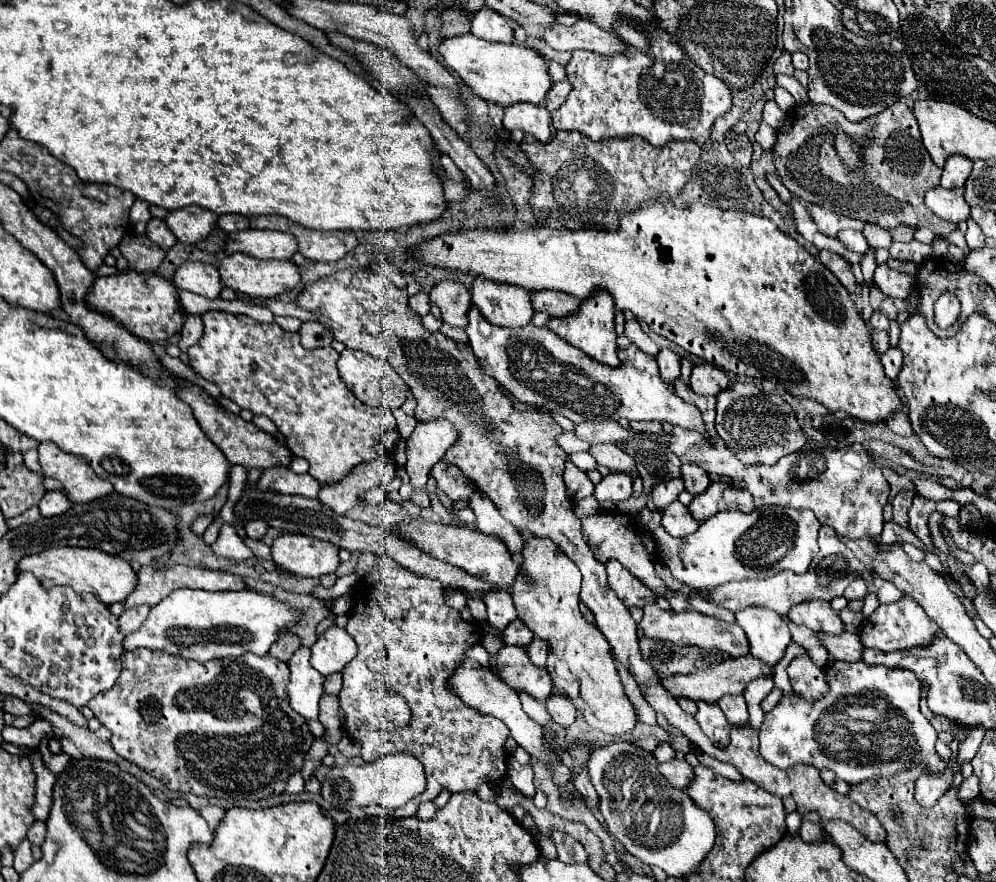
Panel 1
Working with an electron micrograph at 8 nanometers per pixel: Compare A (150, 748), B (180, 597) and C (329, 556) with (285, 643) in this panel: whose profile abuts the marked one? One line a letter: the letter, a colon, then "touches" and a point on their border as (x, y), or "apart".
A: touches (276, 658)
B: touches (276, 639)
C: apart

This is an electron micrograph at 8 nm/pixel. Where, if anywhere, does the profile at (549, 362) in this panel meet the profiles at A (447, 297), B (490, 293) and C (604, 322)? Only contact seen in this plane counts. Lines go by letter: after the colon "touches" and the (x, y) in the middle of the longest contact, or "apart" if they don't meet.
A: touches (466, 317)
B: touches (495, 324)
C: touches (584, 352)

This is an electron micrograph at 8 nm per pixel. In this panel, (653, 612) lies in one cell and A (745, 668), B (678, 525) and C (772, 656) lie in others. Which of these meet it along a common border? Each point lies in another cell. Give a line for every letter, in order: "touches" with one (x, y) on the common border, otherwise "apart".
A: touches (739, 656)
B: apart
C: touches (745, 635)

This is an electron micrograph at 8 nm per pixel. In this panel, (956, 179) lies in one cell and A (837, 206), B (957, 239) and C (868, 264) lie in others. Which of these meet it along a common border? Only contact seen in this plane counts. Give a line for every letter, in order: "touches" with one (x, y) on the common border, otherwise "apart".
A: touches (940, 176)
B: apart
C: apart

